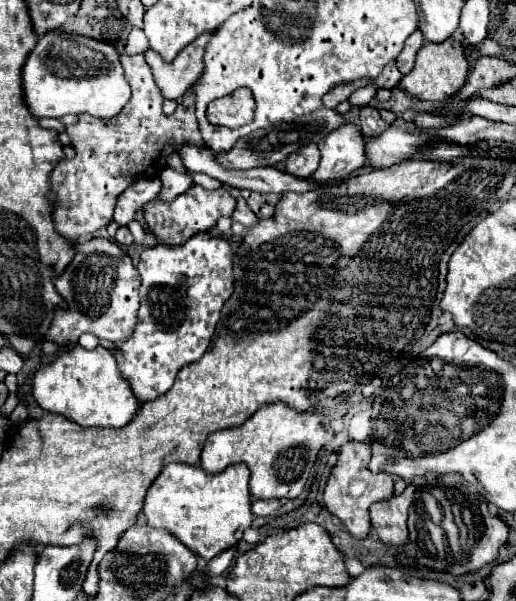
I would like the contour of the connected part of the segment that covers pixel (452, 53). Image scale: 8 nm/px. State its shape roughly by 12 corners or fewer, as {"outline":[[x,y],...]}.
{"outline":[[426,42],[400,88],[444,102],[464,86],[460,42]]}

